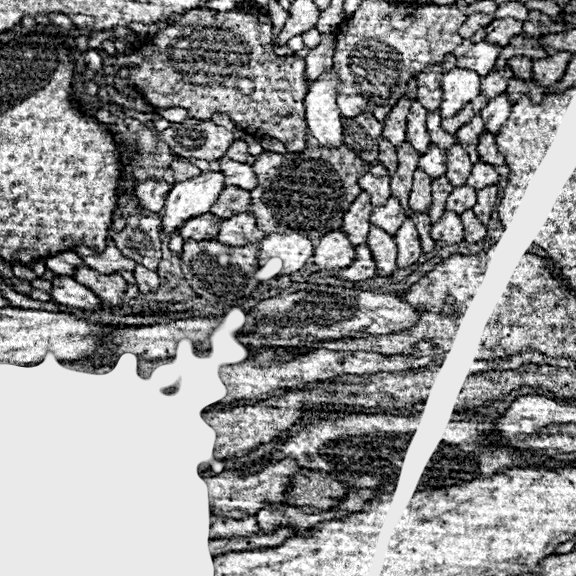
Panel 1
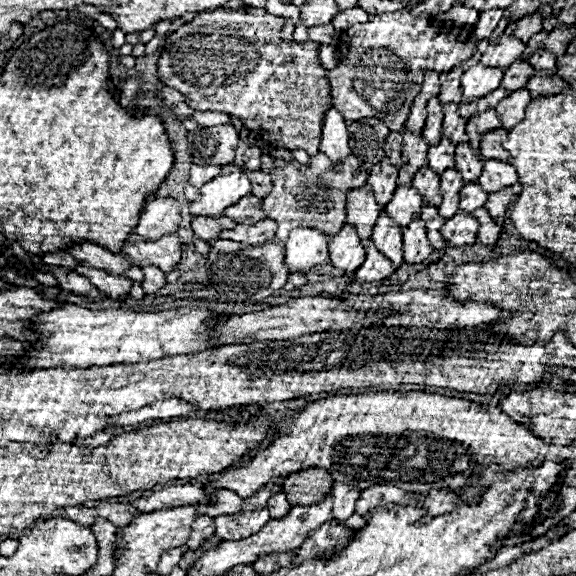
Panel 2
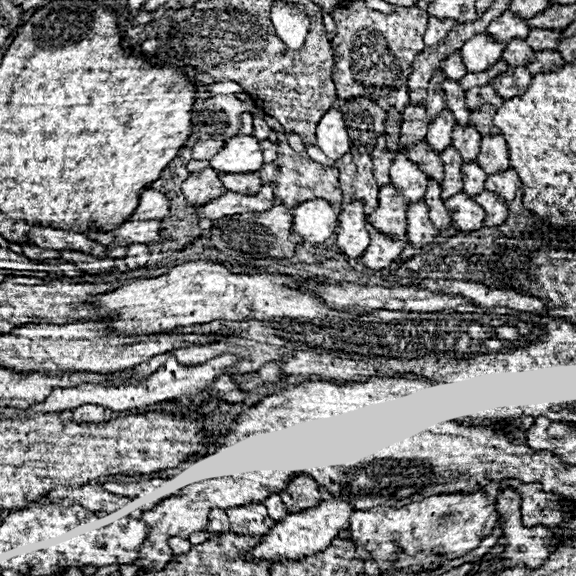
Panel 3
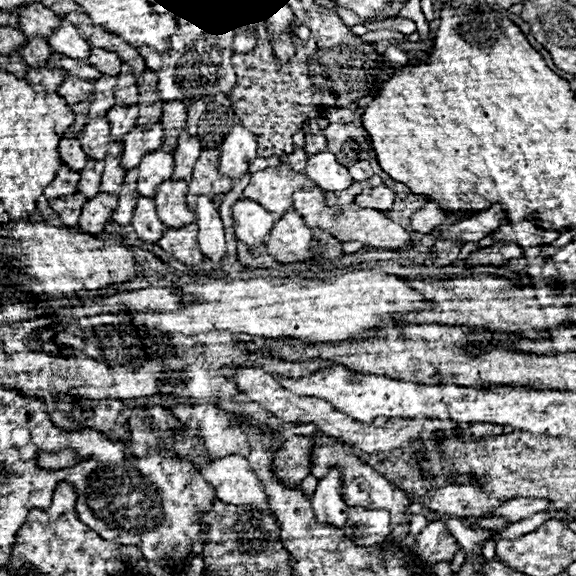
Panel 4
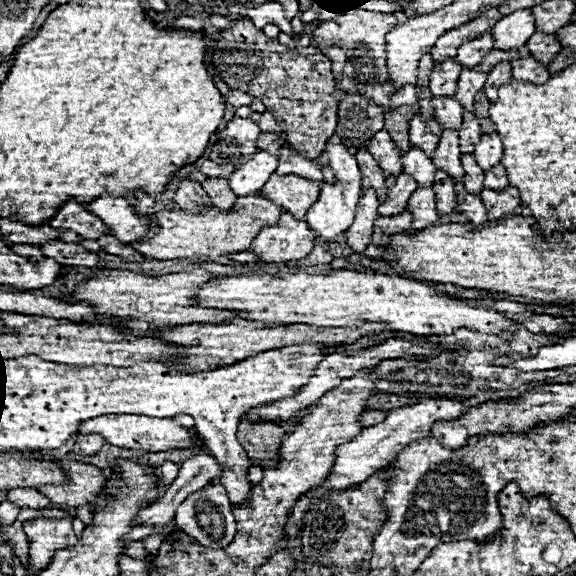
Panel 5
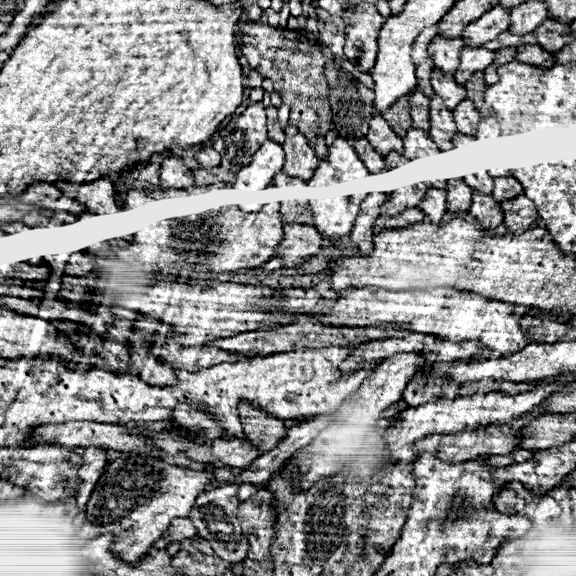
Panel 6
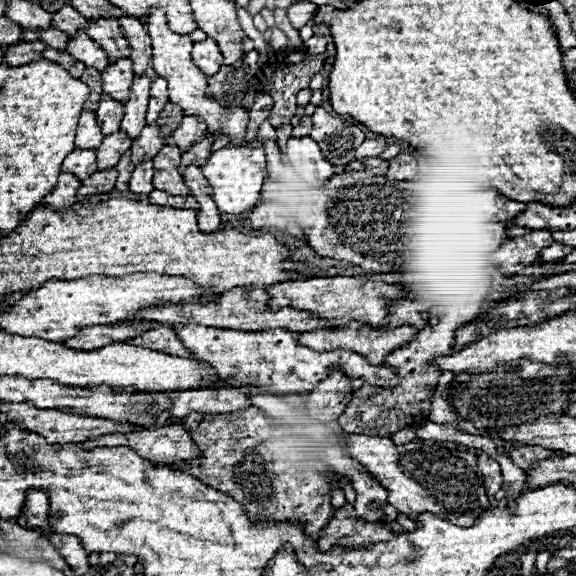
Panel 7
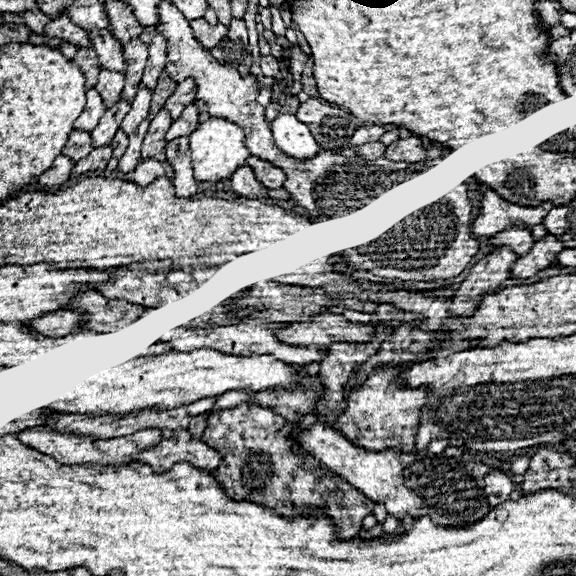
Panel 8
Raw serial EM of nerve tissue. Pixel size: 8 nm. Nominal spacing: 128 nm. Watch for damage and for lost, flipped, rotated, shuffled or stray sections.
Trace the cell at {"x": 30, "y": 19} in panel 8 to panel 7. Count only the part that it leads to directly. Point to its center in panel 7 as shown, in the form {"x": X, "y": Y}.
{"x": 54, "y": 38}

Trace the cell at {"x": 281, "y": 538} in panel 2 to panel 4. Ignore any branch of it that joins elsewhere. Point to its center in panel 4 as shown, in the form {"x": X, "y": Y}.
{"x": 231, "y": 477}

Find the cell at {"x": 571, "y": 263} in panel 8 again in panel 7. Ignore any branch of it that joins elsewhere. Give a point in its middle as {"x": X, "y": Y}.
{"x": 550, "y": 254}

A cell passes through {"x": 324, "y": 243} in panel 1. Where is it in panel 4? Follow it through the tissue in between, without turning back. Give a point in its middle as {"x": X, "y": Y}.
{"x": 210, "y": 236}

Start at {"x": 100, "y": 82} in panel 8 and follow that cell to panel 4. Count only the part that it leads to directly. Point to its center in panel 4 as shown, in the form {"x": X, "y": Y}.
{"x": 94, "y": 137}

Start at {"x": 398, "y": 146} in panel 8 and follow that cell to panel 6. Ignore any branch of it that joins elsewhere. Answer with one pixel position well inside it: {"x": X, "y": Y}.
{"x": 175, "y": 175}

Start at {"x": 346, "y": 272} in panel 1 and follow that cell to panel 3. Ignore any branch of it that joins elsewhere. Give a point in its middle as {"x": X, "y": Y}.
{"x": 384, "y": 251}

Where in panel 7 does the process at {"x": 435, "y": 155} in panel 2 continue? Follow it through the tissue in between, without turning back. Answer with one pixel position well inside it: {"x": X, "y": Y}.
{"x": 117, "y": 80}

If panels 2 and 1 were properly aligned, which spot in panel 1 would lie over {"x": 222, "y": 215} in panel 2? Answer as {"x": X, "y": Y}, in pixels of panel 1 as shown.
{"x": 202, "y": 207}

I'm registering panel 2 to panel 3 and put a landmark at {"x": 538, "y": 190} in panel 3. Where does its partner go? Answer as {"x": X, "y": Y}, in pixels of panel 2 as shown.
{"x": 537, "y": 202}

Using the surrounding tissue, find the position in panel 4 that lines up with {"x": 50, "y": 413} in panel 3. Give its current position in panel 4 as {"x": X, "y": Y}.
{"x": 524, "y": 429}

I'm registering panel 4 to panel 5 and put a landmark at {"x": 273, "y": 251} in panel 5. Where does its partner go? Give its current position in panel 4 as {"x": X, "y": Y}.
{"x": 300, "y": 243}

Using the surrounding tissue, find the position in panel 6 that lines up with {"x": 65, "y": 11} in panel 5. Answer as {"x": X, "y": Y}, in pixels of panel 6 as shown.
{"x": 64, "y": 10}

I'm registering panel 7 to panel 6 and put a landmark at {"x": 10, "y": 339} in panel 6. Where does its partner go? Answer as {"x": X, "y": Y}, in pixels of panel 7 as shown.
{"x": 575, "y": 336}

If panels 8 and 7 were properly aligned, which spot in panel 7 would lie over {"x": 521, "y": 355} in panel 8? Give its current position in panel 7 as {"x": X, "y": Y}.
{"x": 518, "y": 350}

